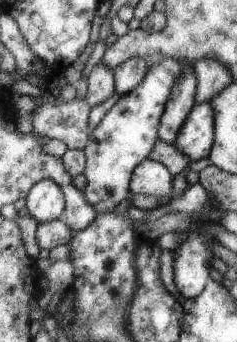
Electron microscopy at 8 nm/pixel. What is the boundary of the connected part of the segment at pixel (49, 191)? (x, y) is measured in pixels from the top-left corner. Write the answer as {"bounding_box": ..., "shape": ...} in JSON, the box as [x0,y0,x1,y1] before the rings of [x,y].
{"bounding_box":[26,179,67,224],"shape":[[[52,179],[39,181],[28,193],[26,207],[39,224],[62,219],[67,207],[64,190]]]}

